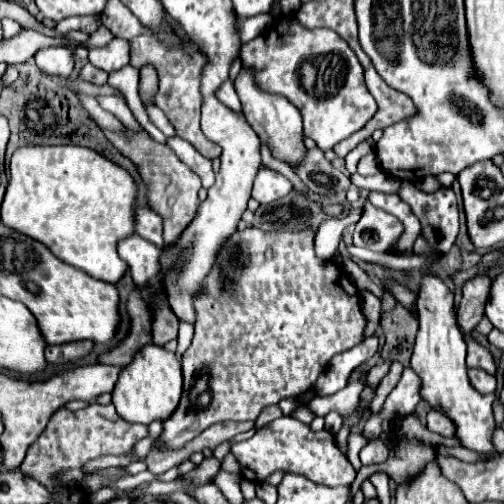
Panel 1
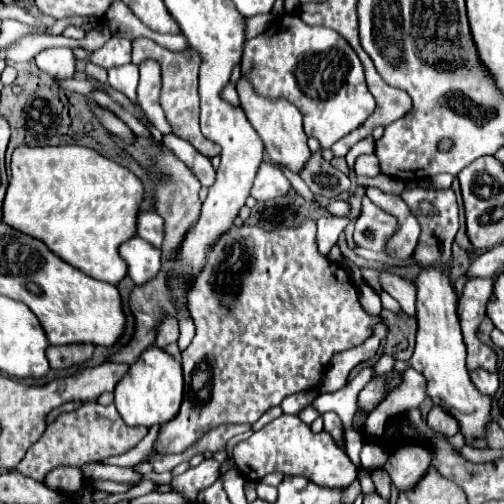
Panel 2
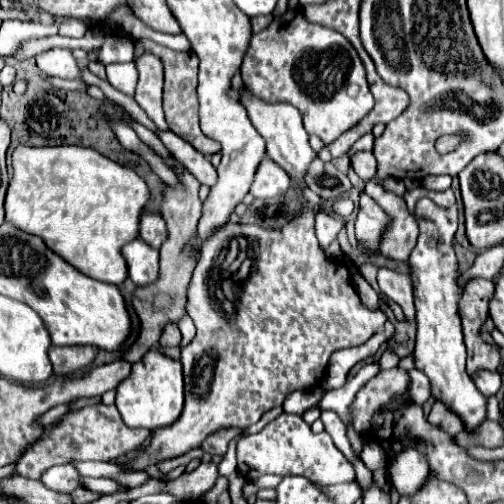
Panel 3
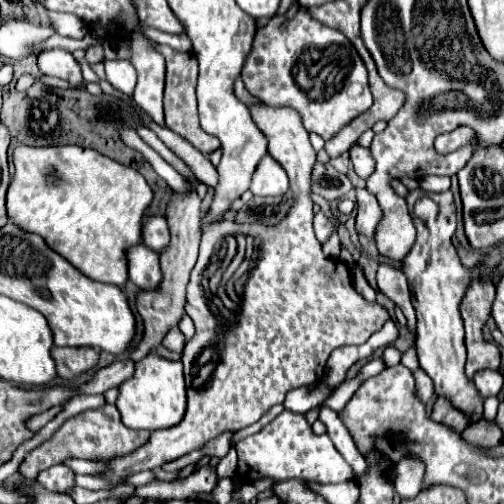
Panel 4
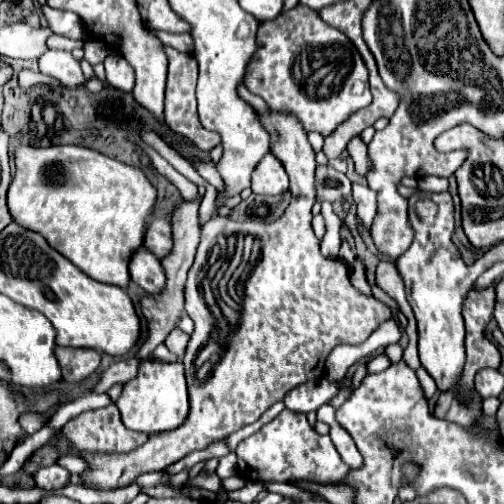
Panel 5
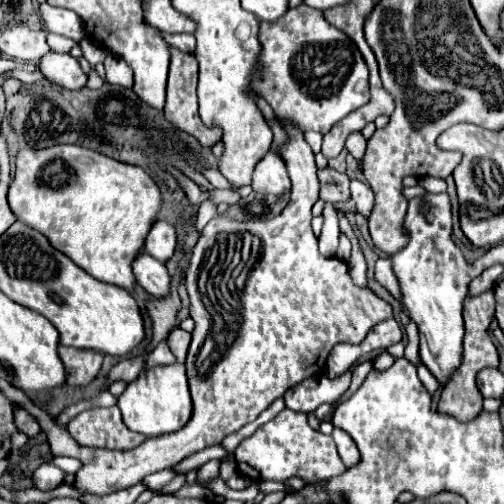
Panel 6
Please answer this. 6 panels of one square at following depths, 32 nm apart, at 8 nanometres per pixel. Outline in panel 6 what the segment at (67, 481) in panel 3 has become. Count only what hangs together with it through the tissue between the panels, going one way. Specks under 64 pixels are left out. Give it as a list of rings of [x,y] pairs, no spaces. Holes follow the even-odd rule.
[[[40,464],[34,470],[34,474],[32,474],[32,482],[40,490],[52,490],[52,488],[56,488],[56,486],[60,486],[64,482],[64,476],[66,476],[66,472],[60,470],[58,466],[54,466],[54,464]]]

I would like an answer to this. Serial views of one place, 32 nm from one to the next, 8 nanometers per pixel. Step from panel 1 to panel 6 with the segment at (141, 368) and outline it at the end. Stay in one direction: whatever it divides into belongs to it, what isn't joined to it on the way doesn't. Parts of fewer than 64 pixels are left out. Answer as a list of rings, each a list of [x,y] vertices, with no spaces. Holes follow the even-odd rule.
[[[168,364],[168,366],[144,366],[140,376],[132,380],[126,390],[118,398],[118,408],[122,412],[124,424],[140,432],[144,436],[162,436],[168,432],[180,430],[188,418],[192,416],[192,400],[188,392],[188,380],[186,380],[186,368],[184,364]]]

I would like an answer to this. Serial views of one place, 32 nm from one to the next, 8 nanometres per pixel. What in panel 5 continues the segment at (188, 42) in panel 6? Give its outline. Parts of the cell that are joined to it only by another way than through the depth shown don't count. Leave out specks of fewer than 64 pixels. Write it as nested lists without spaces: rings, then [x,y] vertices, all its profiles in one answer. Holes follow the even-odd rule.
[[[152,30],[152,36],[156,36],[164,46],[172,46],[178,52],[192,52],[192,36],[188,34],[166,34],[160,30]]]

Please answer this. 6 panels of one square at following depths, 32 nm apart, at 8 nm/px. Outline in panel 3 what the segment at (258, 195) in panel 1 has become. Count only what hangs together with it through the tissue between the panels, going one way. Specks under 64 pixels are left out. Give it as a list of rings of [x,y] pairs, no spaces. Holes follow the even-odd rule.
[[[264,158],[258,166],[250,194],[254,198],[274,198],[286,194],[286,172],[270,158]]]

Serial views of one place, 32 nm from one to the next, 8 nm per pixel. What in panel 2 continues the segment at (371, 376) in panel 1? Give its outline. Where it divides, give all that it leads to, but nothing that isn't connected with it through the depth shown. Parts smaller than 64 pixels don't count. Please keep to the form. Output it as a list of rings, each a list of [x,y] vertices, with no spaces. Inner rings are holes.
[[[382,356],[382,358],[374,364],[374,374],[372,374],[372,378],[384,376],[386,372],[392,370],[392,366],[394,366],[394,358],[390,358],[390,356]]]

